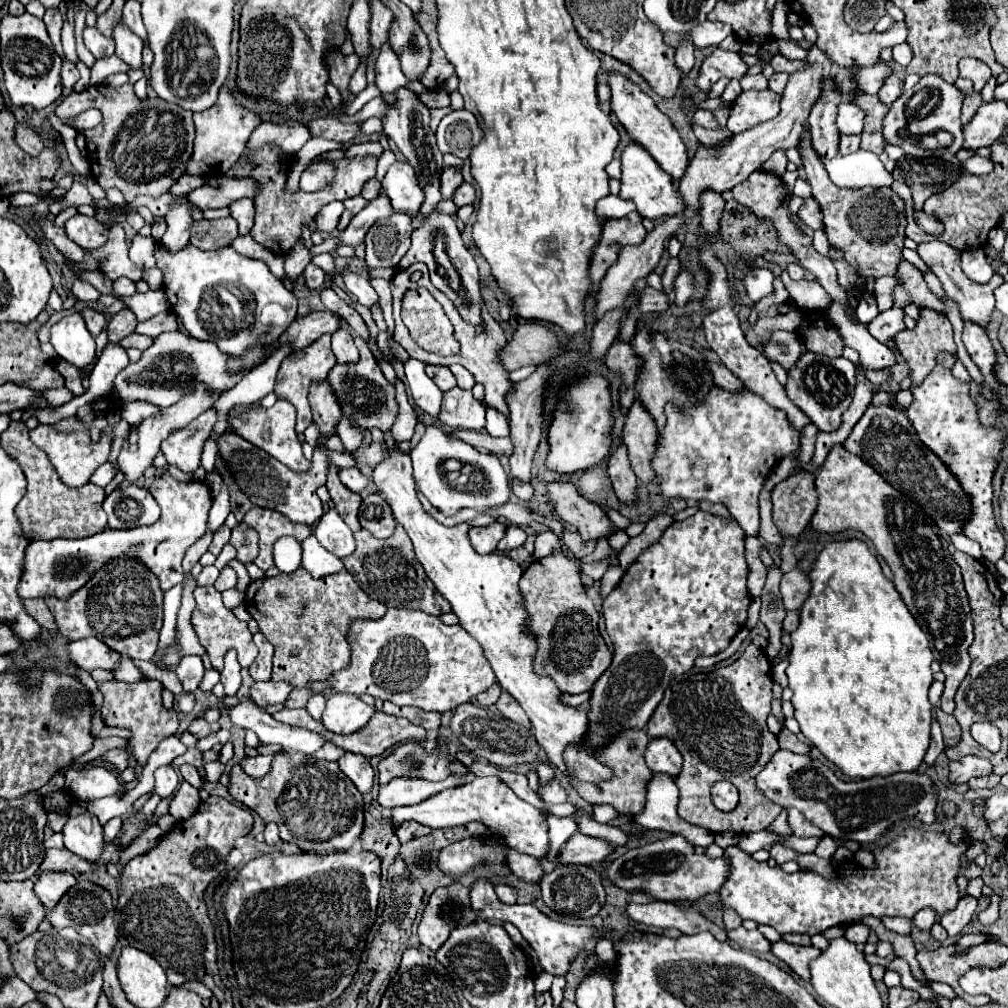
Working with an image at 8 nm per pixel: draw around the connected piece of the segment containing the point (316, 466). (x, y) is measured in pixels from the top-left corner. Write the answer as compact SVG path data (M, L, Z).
M225 431L217 439L217 455L225 461L227 471L239 485L239 489L249 497L249 501L257 507L273 509L289 517L293 523L315 523L323 515L323 503L315 495L319 485L325 485L327 481L327 461L341 467L353 467L353 455L349 453L337 453L330 449L314 449L312 468L307 475L295 475L291 469L283 467L277 459L263 453L259 447L251 445L243 437Z

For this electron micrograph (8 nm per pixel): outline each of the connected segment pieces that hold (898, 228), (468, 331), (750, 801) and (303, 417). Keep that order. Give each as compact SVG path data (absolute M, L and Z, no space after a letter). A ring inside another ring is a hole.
M807 131L801 135L801 157L807 173L807 181L813 189L813 197L823 213L823 229L829 237L831 247L843 253L843 259L857 269L861 277L883 277L895 275L897 263L903 259L903 239L905 239L905 215L903 201L891 189L839 189L827 175L825 167L811 149Z
M411 265L409 269L403 269L403 271L399 271L395 277L393 277L393 281L391 281L391 289L393 289L393 319L395 319L395 341L411 355L411 357L415 357L415 359L419 359L419 361L423 361L423 363L433 363L433 365L453 365L453 363L459 363L459 365L463 365L465 369L469 369L471 371L471 375L475 377L475 381L477 383L481 383L483 387L485 387L485 403L489 405L489 407L493 407L493 409L497 409L499 413L503 413L507 419L509 419L509 409L507 409L507 393L513 389L513 383L511 383L511 379L509 379L509 371L503 367L503 363L501 363L501 353L499 351L503 351L503 347L507 345L507 339L505 339L505 333L503 333L503 329L499 327L499 323L491 317L491 315L485 315L483 317L483 327L471 327L469 323L465 323L461 317L459 317L459 313L457 313L457 309L453 307L453 303L439 291L439 289L435 289L433 287L433 283L431 283L431 279L429 279L429 271L425 269L425 271L421 271L423 273L423 277L419 279L419 283L413 283L411 281L411 275L413 275L413 271L415 271L415 265ZM417 285L421 285L421 287L425 287L425 289L429 289L431 291L431 295L445 307L445 313L447 313L447 317L449 319L453 319L453 327L455 327L455 337L457 337L457 341L461 343L461 353L459 355L455 355L455 357L431 357L431 353L427 353L427 351L423 351L413 339L411 339L411 335L409 335L409 331L407 331L407 327L403 325L403 321L401 321L401 301L403 301L403 295L407 293L407 289L415 289Z
M749 645L735 663L721 669L699 671L669 685L663 701L651 715L647 735L669 737L685 759L683 771L675 781L681 791L679 817L691 825L703 827L711 833L733 831L735 835L747 835L751 831L767 829L781 813L781 807L765 799L755 787L757 773L765 769L767 761L779 749L777 737L769 733L765 725L773 699L769 671L771 663L767 655L763 655L759 647ZM711 765L721 765L721 771ZM723 779L741 785L739 805L729 813L719 811L709 797L711 785Z
M321 335L315 343L297 349L295 353L291 353L289 357L283 359L279 373L277 373L277 385L275 385L275 393L279 399L285 399L289 403L295 405L297 409L297 433L301 435L309 425L311 425L311 405L309 405L309 387L311 383L315 383L317 379L325 379L327 371L337 363L333 351L331 351L331 337L329 335Z

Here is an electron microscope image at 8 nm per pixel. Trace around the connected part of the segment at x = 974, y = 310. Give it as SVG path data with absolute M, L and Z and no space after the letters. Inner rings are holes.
M929 241L929 243L919 243L917 245L917 253L919 257L925 261L925 265L937 275L937 279L943 285L943 291L949 295L949 299L953 299L961 311L961 319L963 321L971 321L983 329L989 327L991 323L991 315L995 309L995 297L993 297L993 289L999 287L1003 283L1003 277L994 273L992 279L986 284L975 283L969 277L965 277L965 273L961 271L961 261L959 261L959 251L953 251L953 247L949 247L947 243L941 241Z

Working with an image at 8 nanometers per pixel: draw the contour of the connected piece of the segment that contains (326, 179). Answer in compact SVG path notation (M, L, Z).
M319 161L311 163L301 175L301 189L303 191L321 191L335 179L335 163Z

